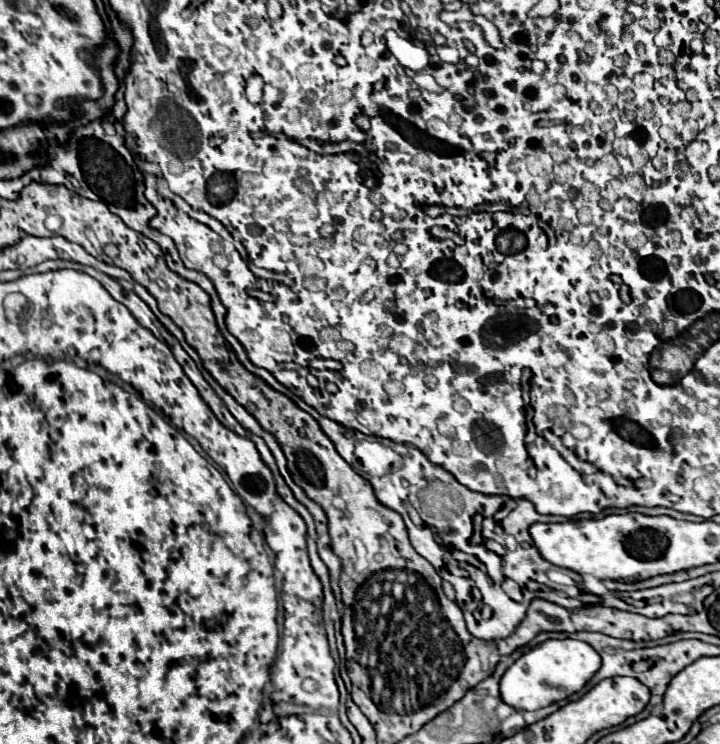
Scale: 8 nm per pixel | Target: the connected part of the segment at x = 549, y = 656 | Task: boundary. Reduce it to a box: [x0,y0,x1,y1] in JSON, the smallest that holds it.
[499,639,601,711]

